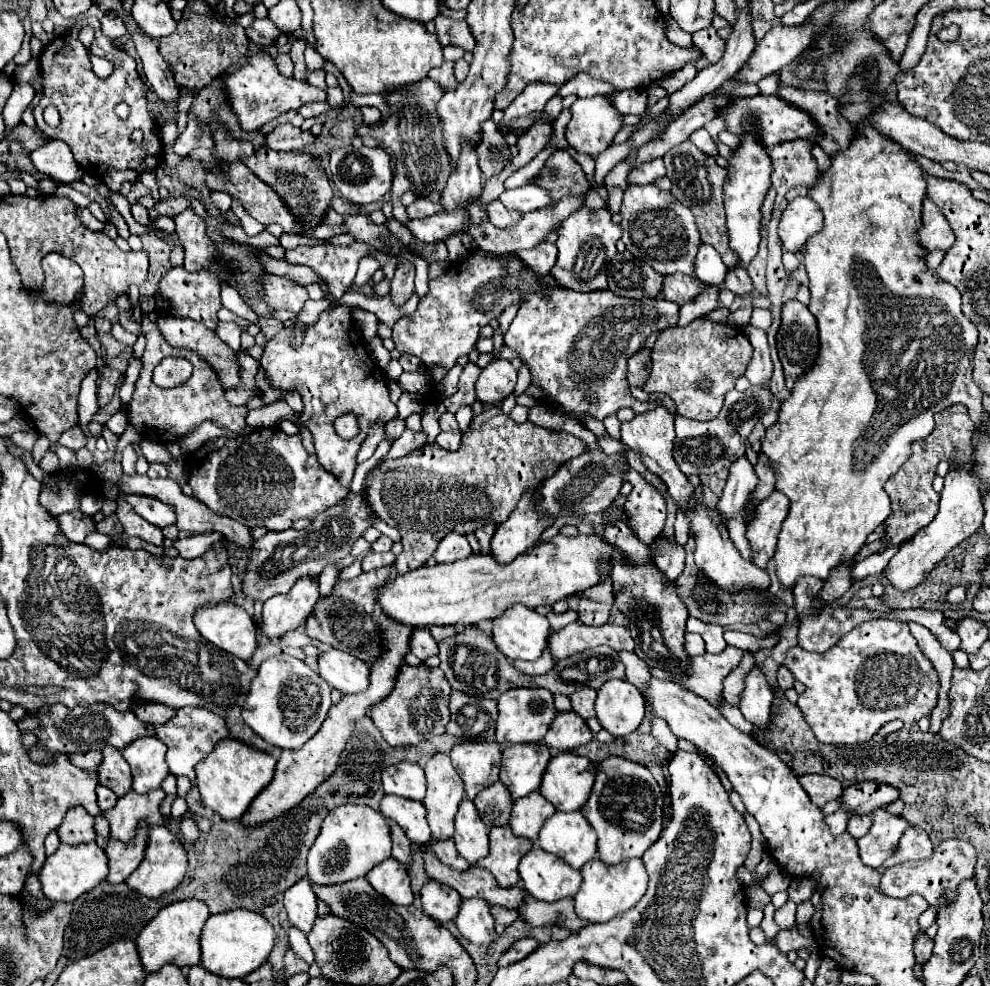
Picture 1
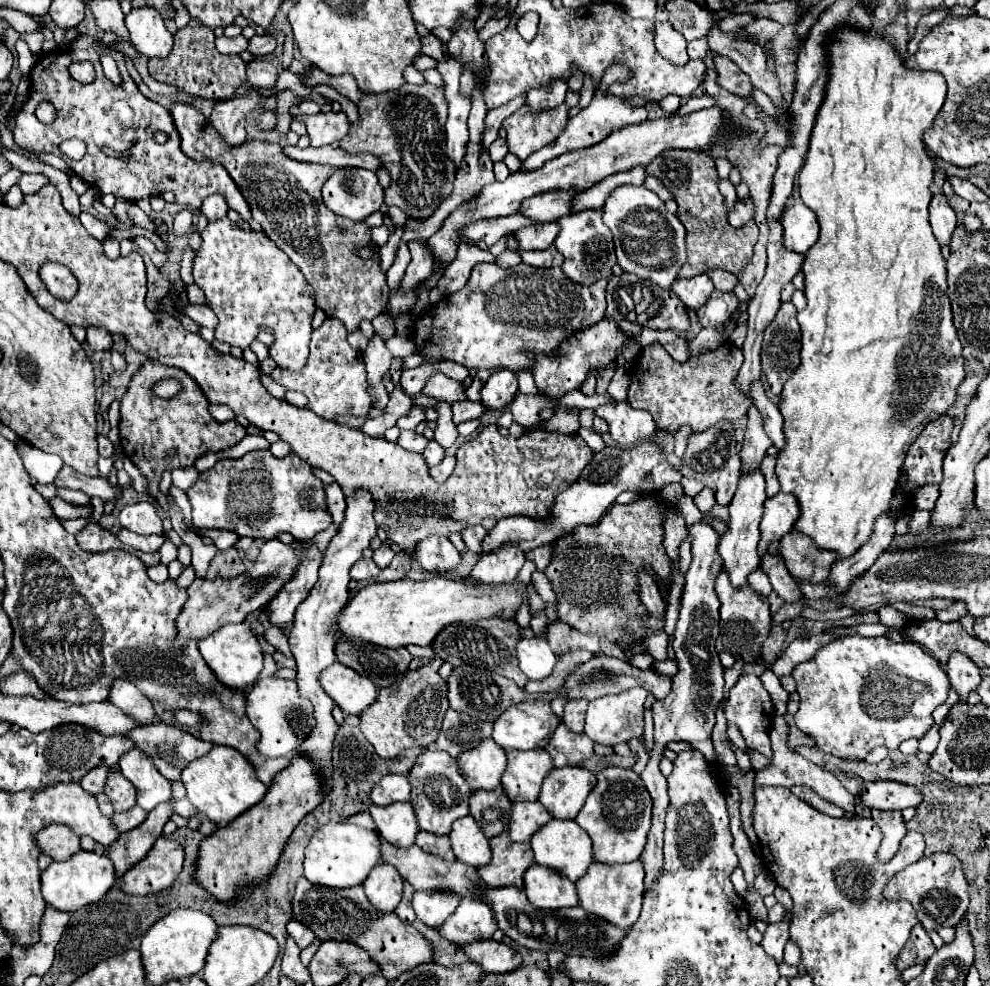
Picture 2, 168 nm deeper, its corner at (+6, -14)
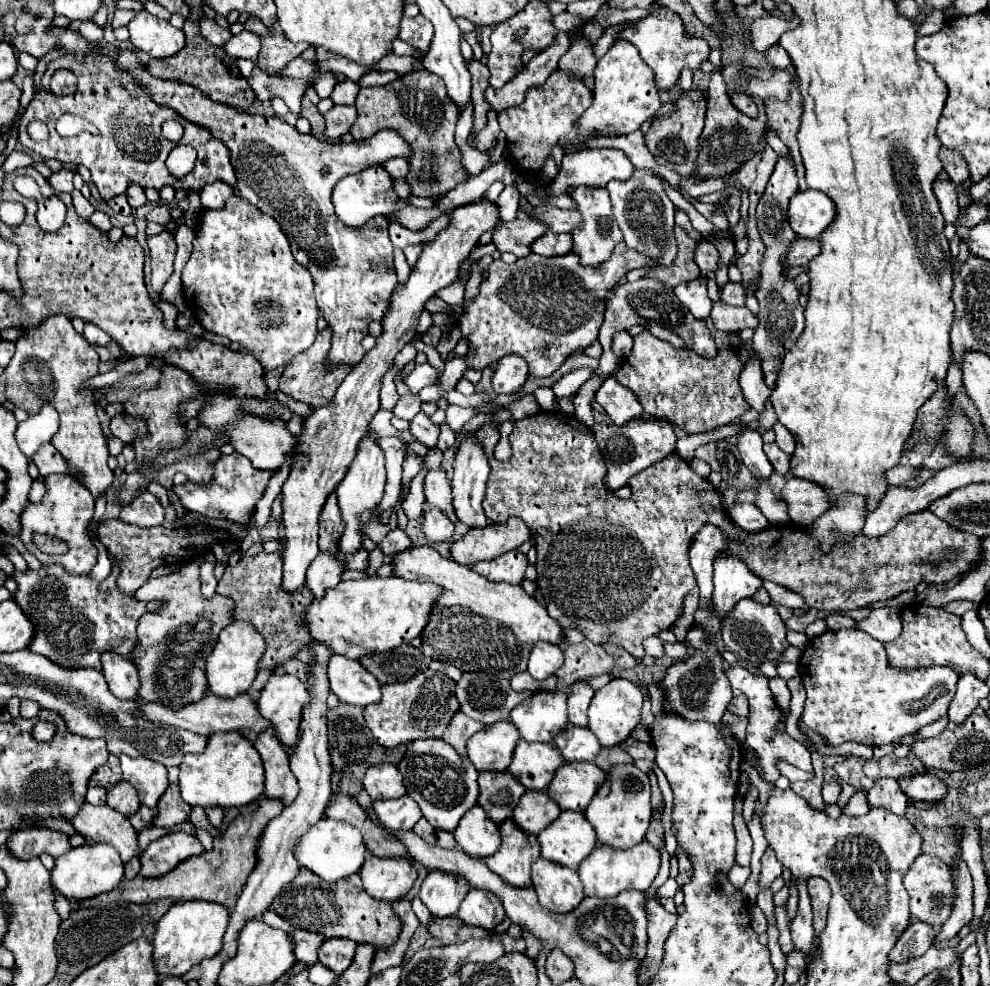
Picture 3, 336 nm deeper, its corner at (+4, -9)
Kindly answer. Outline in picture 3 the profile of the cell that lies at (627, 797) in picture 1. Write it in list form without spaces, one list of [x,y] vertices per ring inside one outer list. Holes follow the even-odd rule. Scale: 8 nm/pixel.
[[[635,764],[611,766],[603,786],[597,790],[591,804],[587,806],[585,818],[595,828],[599,844],[605,844],[615,850],[637,846],[645,838],[645,832],[651,822],[651,786],[647,774]]]

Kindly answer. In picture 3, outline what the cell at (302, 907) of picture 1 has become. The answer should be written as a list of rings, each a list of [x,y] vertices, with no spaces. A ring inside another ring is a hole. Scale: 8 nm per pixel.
[[[293,930],[291,932],[293,944],[295,944],[295,956],[297,960],[303,960],[305,964],[313,966],[317,962],[317,948],[325,940],[321,934],[309,932],[309,930]]]

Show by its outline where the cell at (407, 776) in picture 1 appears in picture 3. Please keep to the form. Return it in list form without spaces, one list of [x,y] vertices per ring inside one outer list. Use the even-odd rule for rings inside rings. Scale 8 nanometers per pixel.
[[[377,764],[365,772],[363,786],[371,800],[401,798],[407,794],[401,772],[393,764]]]

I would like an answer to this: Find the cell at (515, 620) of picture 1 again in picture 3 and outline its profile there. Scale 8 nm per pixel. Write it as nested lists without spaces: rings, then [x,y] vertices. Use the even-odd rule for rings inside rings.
[[[537,642],[533,644],[527,670],[535,680],[545,680],[547,676],[555,674],[561,668],[561,664],[563,664],[563,652],[559,646]]]

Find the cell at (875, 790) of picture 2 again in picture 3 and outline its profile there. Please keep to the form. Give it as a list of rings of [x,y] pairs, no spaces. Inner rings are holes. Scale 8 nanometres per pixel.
[[[913,774],[899,778],[899,786],[913,802],[937,802],[945,796],[945,784],[931,774]]]

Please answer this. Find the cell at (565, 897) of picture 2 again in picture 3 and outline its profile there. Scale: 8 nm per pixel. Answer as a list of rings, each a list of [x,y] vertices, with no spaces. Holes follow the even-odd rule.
[[[539,858],[533,864],[531,880],[541,906],[545,906],[547,910],[565,914],[573,910],[581,902],[581,898],[585,898],[577,872],[545,858]]]

